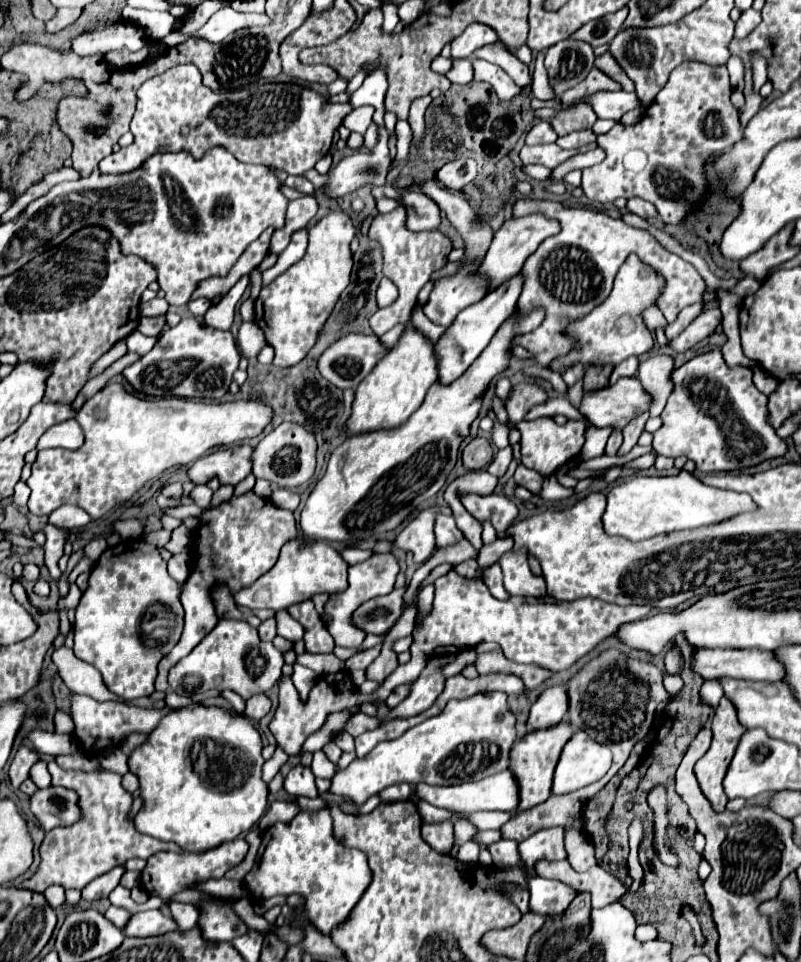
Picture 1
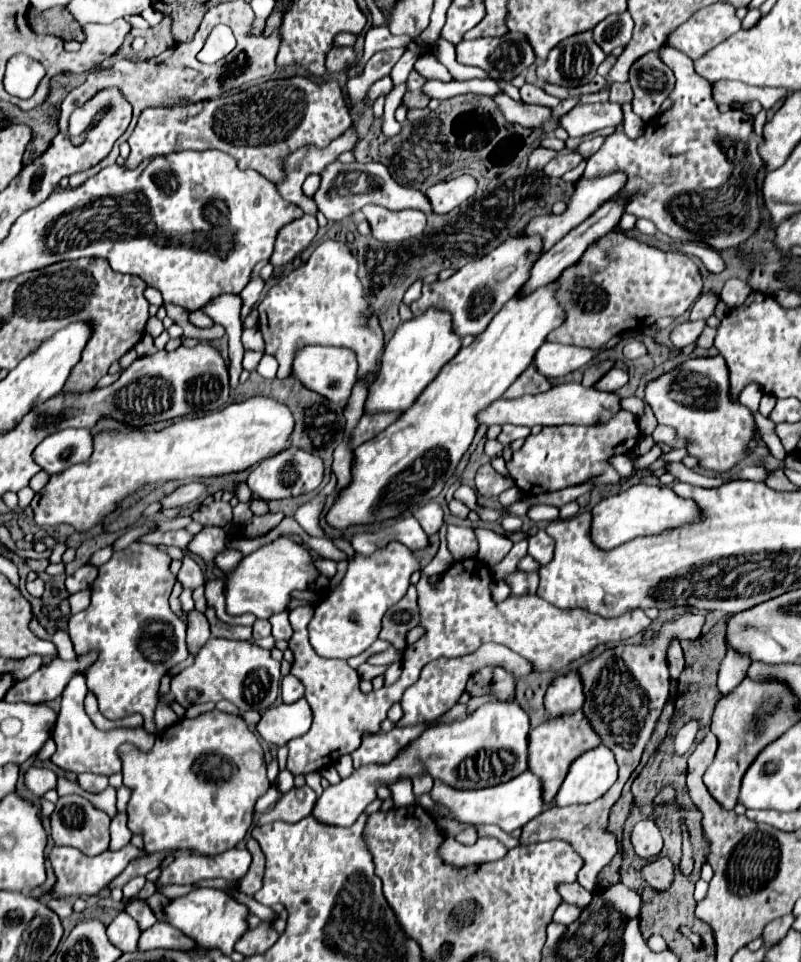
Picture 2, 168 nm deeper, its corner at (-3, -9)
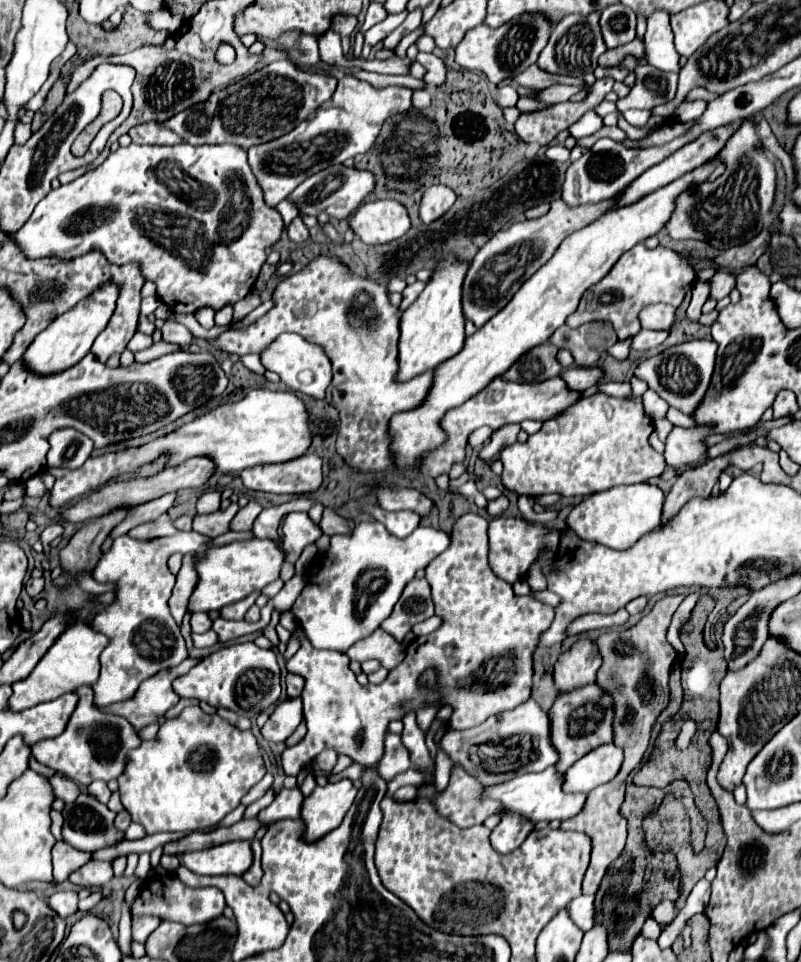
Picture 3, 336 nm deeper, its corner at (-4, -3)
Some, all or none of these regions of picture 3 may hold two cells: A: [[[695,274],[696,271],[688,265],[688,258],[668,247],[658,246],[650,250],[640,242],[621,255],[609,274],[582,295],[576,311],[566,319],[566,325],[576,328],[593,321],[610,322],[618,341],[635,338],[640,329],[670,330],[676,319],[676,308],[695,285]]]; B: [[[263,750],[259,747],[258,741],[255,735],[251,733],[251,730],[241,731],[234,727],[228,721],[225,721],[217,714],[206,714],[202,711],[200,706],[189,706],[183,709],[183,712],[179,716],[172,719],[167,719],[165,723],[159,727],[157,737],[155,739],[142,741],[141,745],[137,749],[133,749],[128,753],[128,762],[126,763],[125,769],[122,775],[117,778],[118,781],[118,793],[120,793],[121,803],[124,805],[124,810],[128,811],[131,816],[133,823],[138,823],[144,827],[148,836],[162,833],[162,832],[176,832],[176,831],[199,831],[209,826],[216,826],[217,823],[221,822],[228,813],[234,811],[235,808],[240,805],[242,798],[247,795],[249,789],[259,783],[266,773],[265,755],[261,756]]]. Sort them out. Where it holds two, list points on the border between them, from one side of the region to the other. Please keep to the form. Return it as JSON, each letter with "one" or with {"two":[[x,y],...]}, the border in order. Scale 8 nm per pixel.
{"A":{"two":[[675,308],[665,302],[649,303],[637,315],[641,328]]},"B":"one"}

